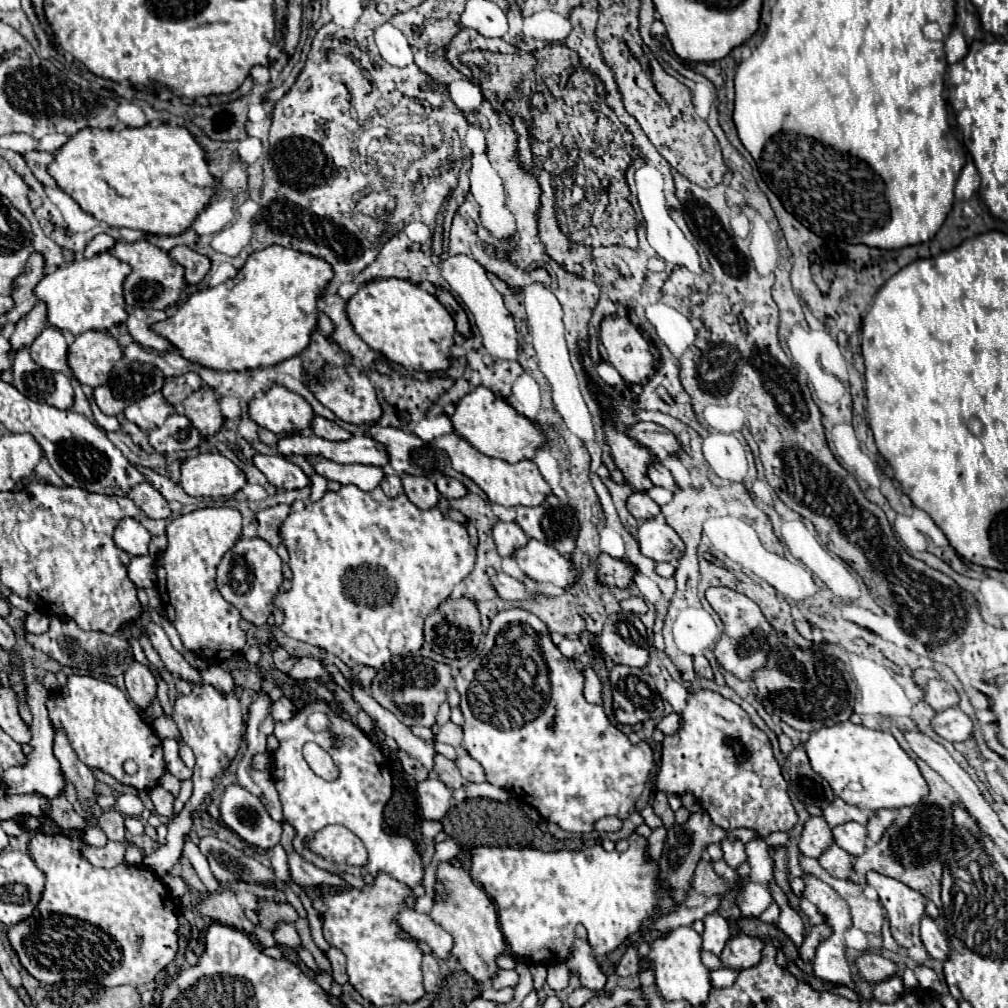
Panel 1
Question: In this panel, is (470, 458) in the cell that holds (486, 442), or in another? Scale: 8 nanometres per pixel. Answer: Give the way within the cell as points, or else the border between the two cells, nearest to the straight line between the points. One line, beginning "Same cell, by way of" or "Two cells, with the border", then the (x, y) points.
Two cells, with the border (453, 432), (457, 432), (457, 435), (468, 441), (483, 455), (503, 459), (503, 461), (509, 463), (518, 463), (525, 459), (532, 460)

